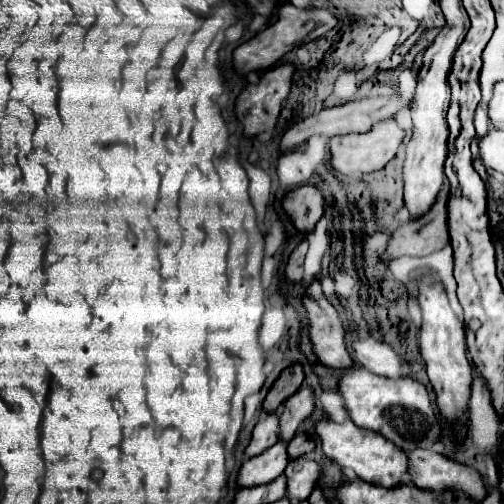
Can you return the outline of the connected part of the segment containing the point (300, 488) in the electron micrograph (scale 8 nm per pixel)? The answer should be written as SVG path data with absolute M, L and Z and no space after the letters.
M297 457L289 461L285 475L287 475L287 495L291 503L297 503L311 495L321 475L321 465L311 457Z

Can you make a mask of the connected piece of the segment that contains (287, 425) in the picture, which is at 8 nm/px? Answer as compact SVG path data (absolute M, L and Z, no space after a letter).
M301 387L295 395L291 395L281 415L281 439L291 441L299 425L313 413L313 409L315 409L315 397L311 387Z

